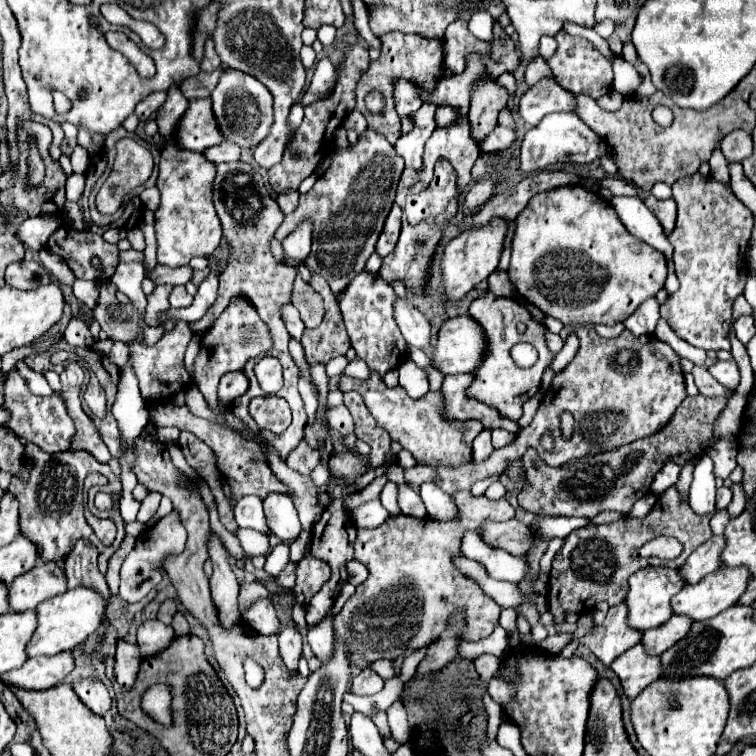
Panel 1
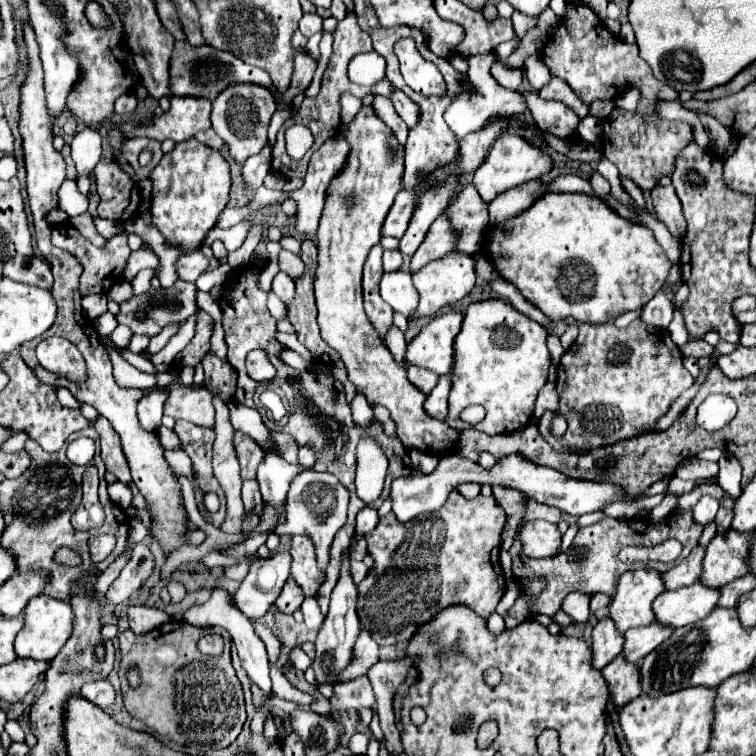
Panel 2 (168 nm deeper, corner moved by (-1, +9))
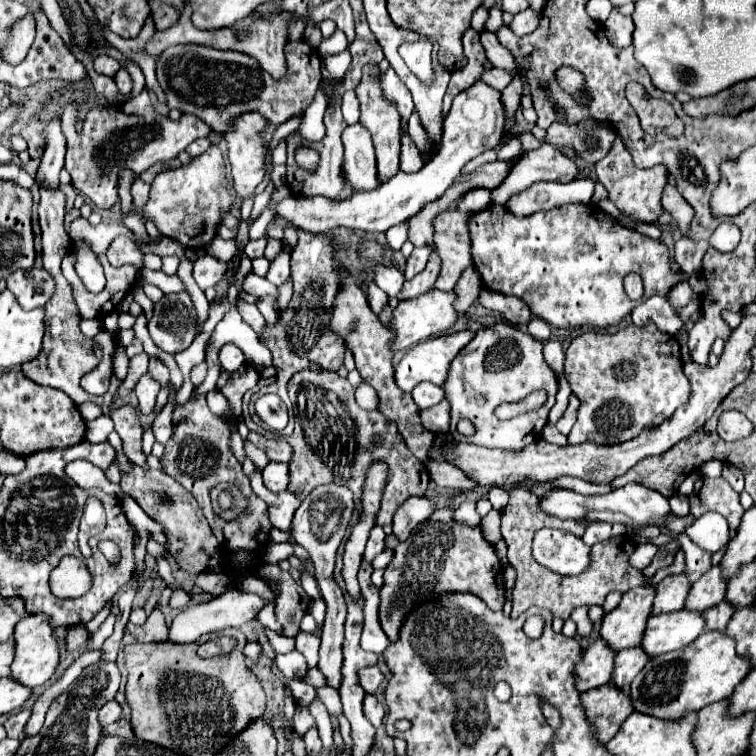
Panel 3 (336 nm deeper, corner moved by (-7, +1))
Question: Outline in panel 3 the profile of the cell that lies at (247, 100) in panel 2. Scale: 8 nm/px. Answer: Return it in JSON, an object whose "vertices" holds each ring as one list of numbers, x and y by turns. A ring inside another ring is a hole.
{"vertices":[[241,115,235,119,235,131,223,135,233,169,233,191,241,201,253,197,257,185,263,181,263,143,259,135,265,129,267,123,259,115]]}

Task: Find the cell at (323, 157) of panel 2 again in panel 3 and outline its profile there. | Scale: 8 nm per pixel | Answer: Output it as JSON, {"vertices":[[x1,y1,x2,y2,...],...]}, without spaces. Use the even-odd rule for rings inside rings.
{"vertices":[[361,123,349,125,343,131,343,145,345,145,345,167,347,179,351,179,355,191,371,191,379,187,377,179,377,161,373,151,371,133]]}

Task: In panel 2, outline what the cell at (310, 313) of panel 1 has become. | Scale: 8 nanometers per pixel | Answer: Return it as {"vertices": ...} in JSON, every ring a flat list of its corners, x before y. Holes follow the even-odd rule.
{"vertices":[[281,249,277,261,279,261,279,269,281,269,283,273,287,273,293,281,297,281,297,279,303,275,303,271,305,271,303,261,301,261,295,253,291,253,291,251]]}

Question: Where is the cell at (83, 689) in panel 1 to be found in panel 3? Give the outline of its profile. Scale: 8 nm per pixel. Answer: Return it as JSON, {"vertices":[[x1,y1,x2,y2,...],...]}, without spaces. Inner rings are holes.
{"vertices":[[117,701,105,703,105,705,99,709,99,723,101,723,103,727,115,723,119,717,121,717,121,707,119,707]]}

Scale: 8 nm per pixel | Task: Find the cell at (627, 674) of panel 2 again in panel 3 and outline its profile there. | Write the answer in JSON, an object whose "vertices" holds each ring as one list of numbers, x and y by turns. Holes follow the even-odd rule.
{"vertices":[[611,683,583,693,581,705,589,723,595,727,595,739,601,745,605,745,617,733,617,727,623,723,623,719,633,713,627,693,615,691]]}

